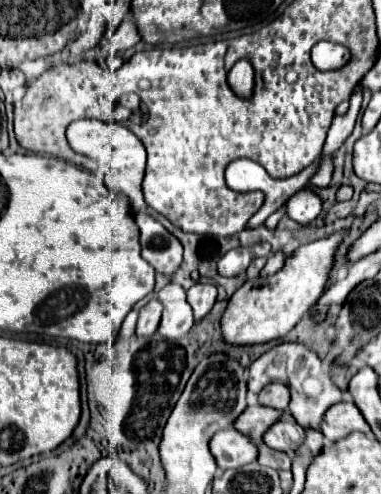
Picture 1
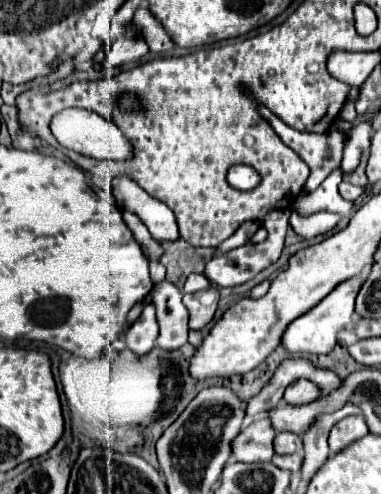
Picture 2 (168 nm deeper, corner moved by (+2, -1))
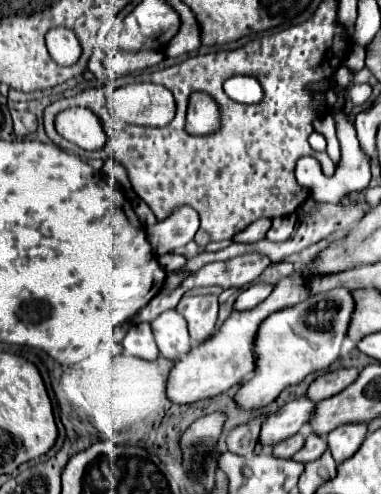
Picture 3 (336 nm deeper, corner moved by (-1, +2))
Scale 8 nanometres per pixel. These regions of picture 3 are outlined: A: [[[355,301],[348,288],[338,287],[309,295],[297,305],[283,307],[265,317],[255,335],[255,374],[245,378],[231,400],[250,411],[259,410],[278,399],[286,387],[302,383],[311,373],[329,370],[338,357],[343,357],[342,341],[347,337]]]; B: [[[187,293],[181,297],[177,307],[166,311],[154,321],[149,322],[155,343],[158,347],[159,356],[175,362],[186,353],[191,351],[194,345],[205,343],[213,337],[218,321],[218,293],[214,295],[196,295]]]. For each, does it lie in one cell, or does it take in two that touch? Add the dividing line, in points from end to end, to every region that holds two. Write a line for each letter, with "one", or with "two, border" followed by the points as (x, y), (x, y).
A: one
B: two, border (175, 308), (185, 321), (189, 339), (194, 344)

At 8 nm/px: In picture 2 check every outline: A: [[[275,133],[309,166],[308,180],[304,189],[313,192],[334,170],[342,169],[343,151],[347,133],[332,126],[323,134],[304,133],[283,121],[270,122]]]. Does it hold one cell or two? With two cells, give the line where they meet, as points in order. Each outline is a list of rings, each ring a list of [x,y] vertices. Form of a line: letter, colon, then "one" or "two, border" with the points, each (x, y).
A: one

